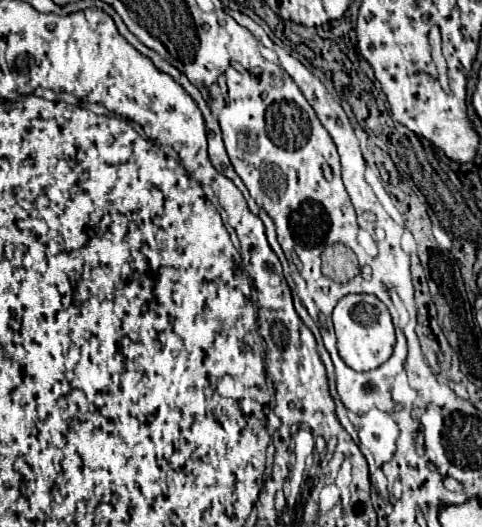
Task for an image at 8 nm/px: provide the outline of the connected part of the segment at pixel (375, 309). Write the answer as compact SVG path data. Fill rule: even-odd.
M348 294L344 296L332 314L336 336L338 336L338 352L342 360L358 370L374 370L380 364L384 364L392 356L392 348L396 344L394 336L394 326L392 326L392 316L388 308L372 294Z

